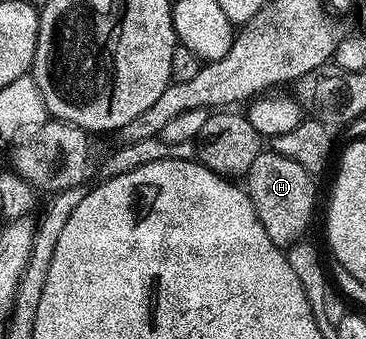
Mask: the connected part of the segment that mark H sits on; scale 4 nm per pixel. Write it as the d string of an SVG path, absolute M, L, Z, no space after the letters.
M273 150L259 152L256 162L246 171L244 191L256 210L256 218L260 218L260 226L264 226L277 248L289 249L305 237L302 235L310 228L314 203L318 200L314 184L315 177L306 172L300 162L292 162L292 158L284 158L284 154Z

